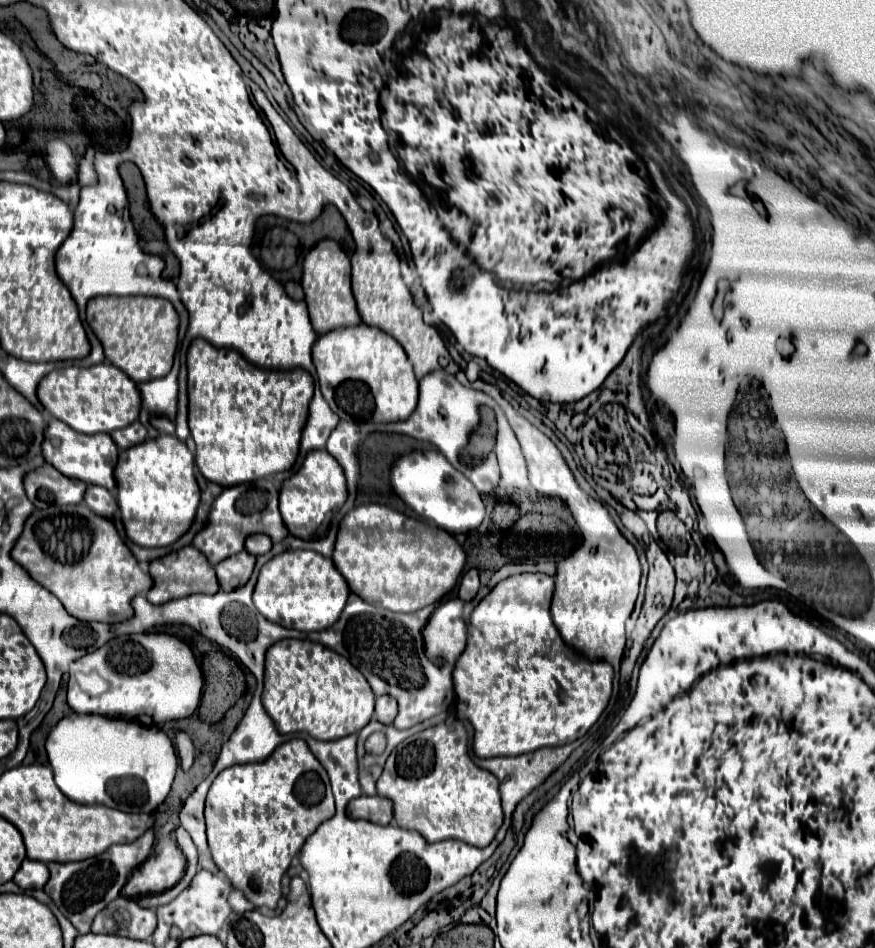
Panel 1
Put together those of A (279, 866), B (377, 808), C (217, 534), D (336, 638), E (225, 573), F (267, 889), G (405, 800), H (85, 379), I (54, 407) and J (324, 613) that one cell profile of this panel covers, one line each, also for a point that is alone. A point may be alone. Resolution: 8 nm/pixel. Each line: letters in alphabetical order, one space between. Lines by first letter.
A F
B
C
D
E
G
H I
J

